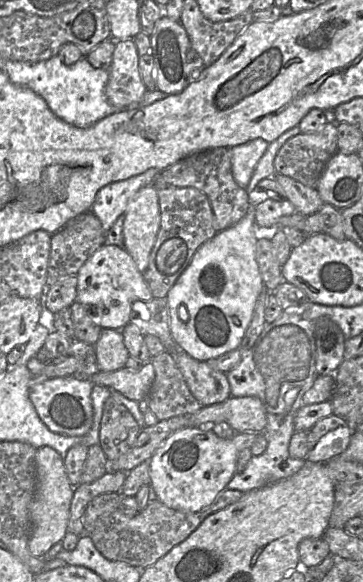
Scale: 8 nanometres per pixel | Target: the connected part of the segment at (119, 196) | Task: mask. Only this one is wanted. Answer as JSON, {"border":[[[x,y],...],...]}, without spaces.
{"border":[[[150,168],[128,179],[112,182],[97,192],[90,211],[99,218],[104,231],[111,229],[117,218],[125,214],[129,200],[142,187],[153,184],[160,172]]]}

